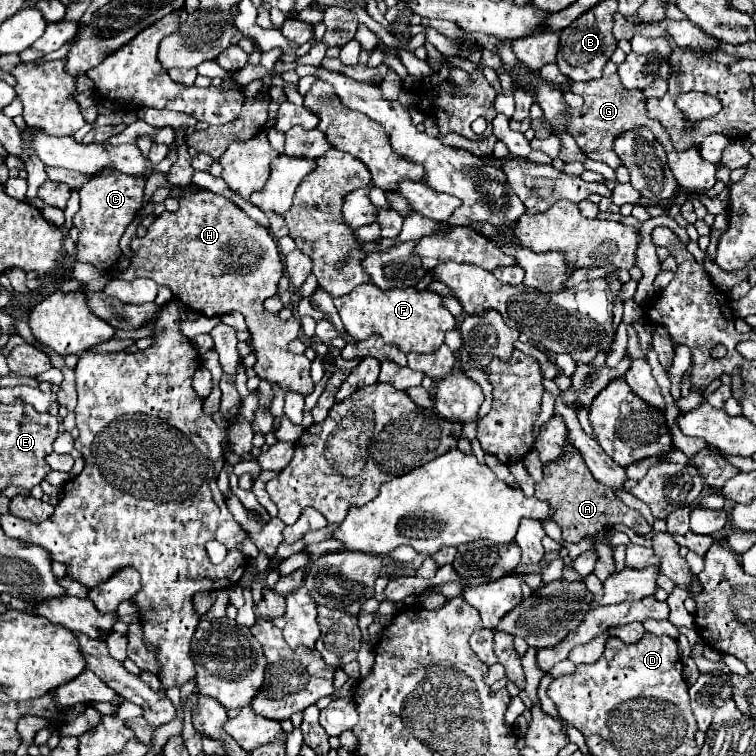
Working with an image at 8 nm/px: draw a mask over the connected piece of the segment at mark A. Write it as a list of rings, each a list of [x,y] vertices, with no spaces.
[[[565,438],[563,456],[543,466],[543,480],[535,484],[535,498],[545,500],[551,504],[551,508],[555,508],[555,522],[561,526],[563,540],[569,544],[577,544],[585,536],[591,536],[601,530],[609,530],[615,524],[625,524],[631,530],[639,530],[639,532],[651,530],[651,526],[637,510],[631,510],[617,498],[613,490],[607,490],[607,486],[595,482],[579,450],[569,442],[569,438]]]

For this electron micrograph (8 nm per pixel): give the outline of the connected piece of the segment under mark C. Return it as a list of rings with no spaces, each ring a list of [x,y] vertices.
[[[99,174],[99,178],[91,178],[87,186],[83,186],[81,194],[81,210],[75,214],[73,224],[79,230],[77,238],[77,262],[93,264],[97,270],[111,270],[121,256],[119,238],[125,228],[133,222],[135,214],[143,208],[143,178],[123,178],[123,174]]]

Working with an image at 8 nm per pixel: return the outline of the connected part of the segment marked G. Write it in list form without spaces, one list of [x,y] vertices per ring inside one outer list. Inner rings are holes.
[[[611,60],[605,64],[603,76],[599,80],[573,82],[571,92],[579,94],[583,98],[583,106],[579,110],[567,110],[567,132],[575,138],[577,146],[583,150],[583,154],[587,158],[605,162],[607,166],[617,170],[621,166],[621,162],[619,162],[619,156],[613,152],[613,140],[619,134],[623,134],[627,130],[635,130],[640,126],[646,126],[653,132],[653,136],[665,148],[667,154],[673,150],[671,140],[667,138],[667,132],[663,126],[657,120],[647,116],[645,94],[641,90],[623,88],[623,84],[619,82],[619,76],[617,76],[617,68]]]

